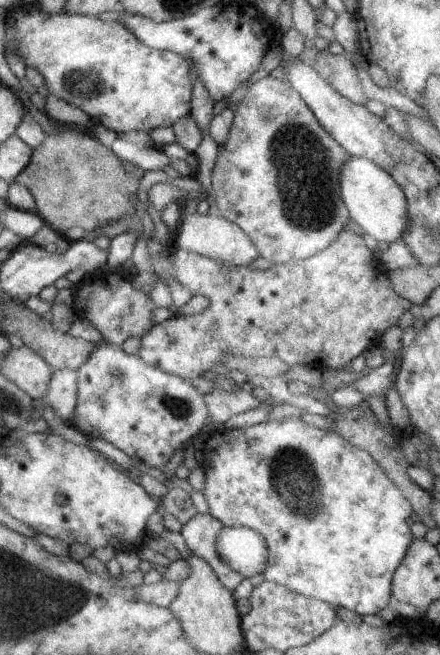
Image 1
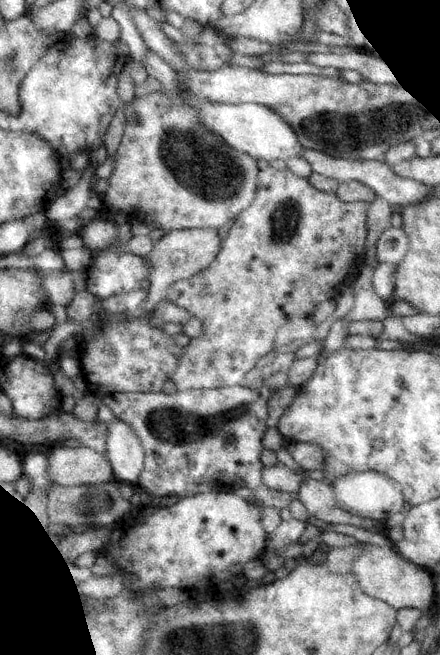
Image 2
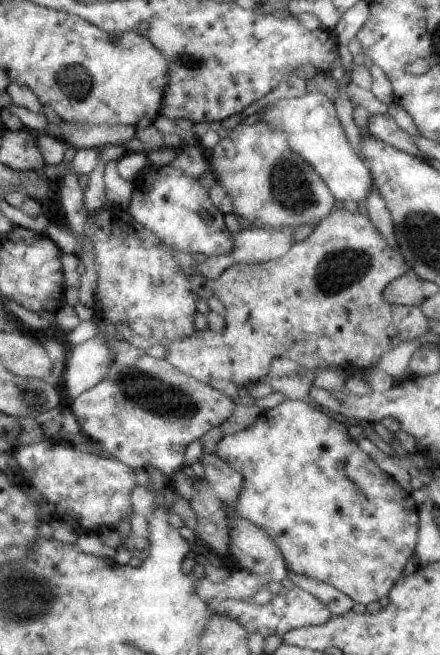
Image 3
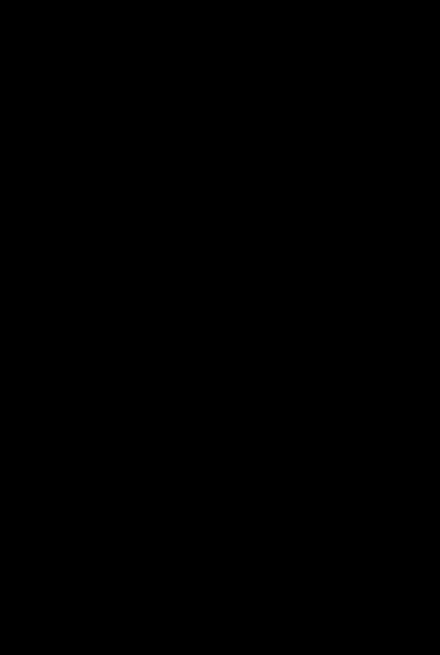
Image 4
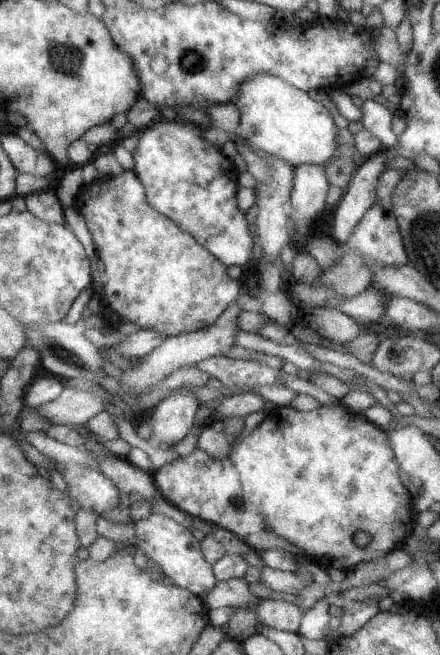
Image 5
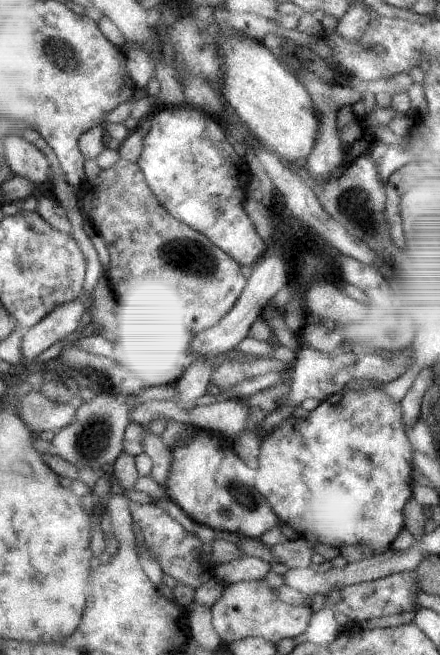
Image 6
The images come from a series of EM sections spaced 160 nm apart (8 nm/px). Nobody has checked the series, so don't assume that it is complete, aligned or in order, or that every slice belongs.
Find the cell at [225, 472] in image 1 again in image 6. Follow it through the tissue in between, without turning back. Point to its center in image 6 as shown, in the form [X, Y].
[342, 477]

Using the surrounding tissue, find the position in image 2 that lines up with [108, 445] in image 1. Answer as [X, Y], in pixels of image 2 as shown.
[193, 488]

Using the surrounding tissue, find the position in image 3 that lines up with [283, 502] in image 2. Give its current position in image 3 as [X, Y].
[174, 507]

